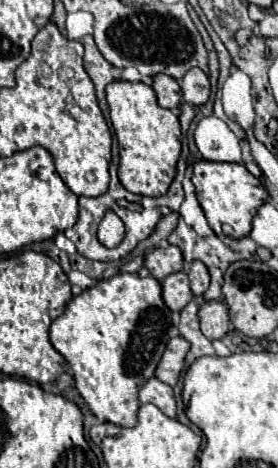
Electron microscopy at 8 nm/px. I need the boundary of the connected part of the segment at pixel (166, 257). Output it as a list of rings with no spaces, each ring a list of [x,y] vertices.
[[[167,245],[167,247],[157,247],[157,249],[149,251],[145,255],[145,267],[149,269],[149,273],[155,279],[163,281],[167,275],[181,271],[185,267],[185,261],[183,261],[179,247]]]

